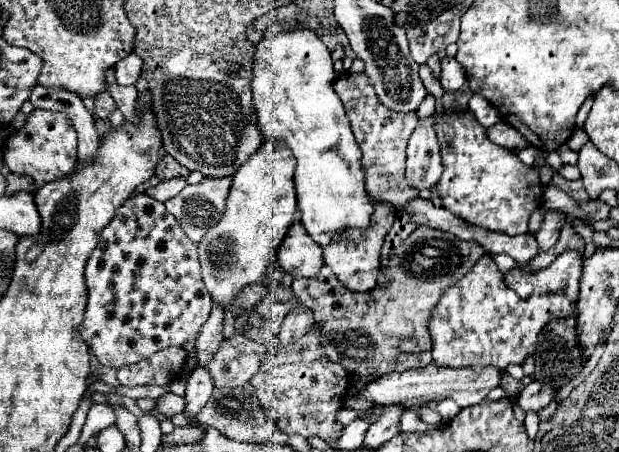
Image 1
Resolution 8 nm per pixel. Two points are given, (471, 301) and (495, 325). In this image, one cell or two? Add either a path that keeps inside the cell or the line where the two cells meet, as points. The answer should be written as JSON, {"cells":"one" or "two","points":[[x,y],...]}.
{"cells":"one","points":[[494,325]]}

